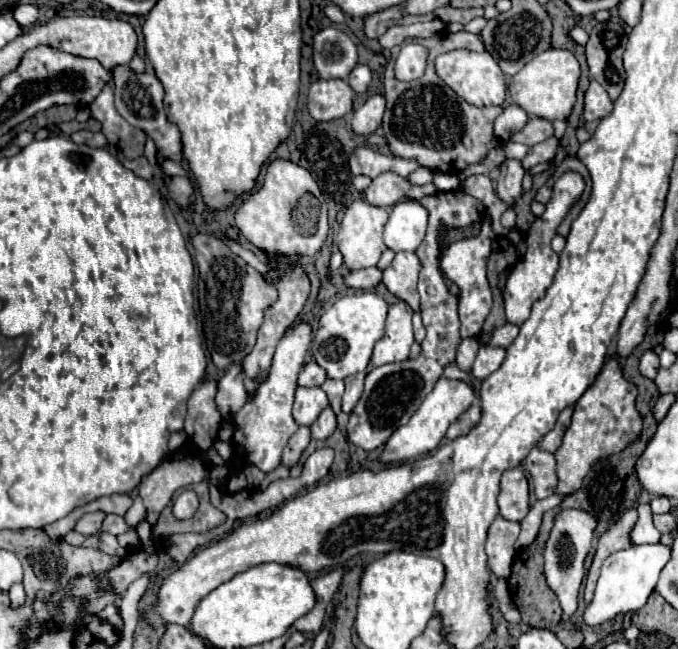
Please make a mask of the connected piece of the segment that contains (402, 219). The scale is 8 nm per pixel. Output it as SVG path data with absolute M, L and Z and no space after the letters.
M400 201L394 205L384 227L384 243L392 251L416 251L426 235L428 213L418 201Z

